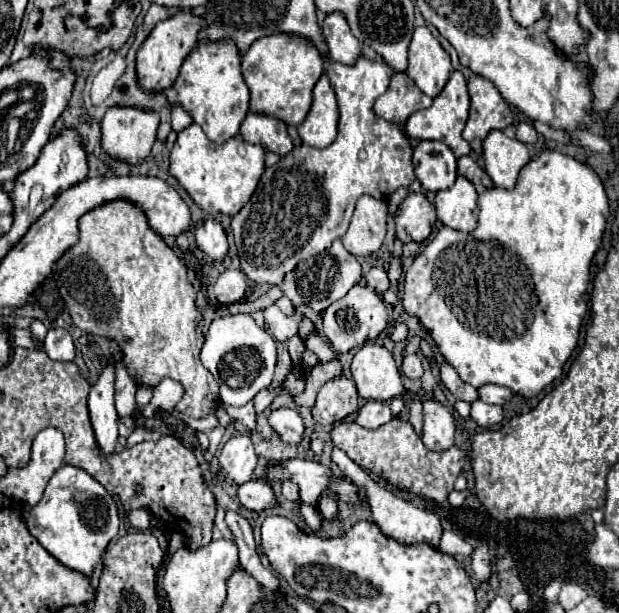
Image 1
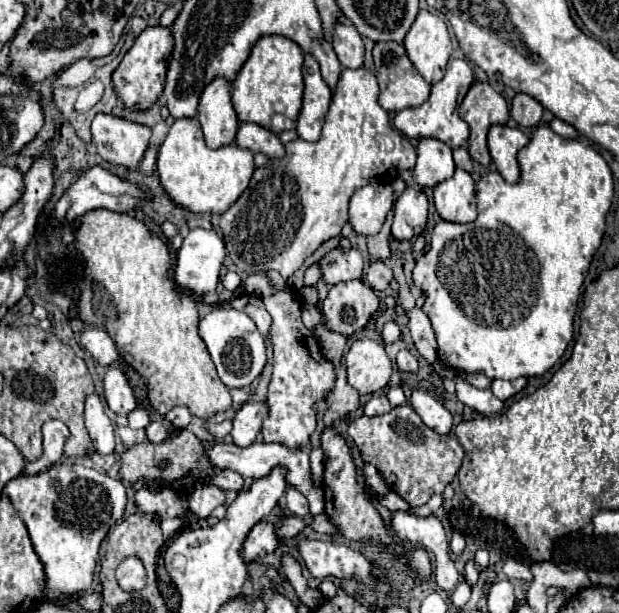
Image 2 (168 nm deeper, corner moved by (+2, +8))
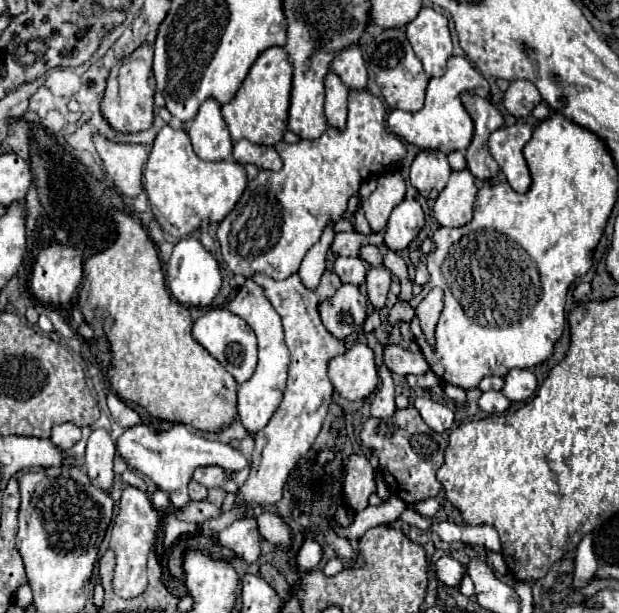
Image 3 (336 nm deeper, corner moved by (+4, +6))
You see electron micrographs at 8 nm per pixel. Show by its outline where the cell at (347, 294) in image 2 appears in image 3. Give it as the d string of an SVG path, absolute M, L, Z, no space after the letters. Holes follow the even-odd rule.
M342 284L336 294L318 306L322 324L334 338L346 338L366 318L366 296L358 286Z

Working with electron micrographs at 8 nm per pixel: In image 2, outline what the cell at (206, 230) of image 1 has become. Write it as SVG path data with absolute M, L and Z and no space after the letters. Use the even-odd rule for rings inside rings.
M194 228L190 234L184 238L178 254L176 254L176 266L174 266L174 280L182 290L190 290L198 296L212 294L216 292L218 280L220 280L220 268L226 258L226 248L224 240L214 232L214 230L204 230L204 228Z

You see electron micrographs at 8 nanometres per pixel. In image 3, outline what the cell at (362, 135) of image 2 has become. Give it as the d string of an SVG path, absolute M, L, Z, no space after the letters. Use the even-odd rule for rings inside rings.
M350 90L348 120L344 130L328 126L326 132L316 140L300 140L296 144L278 142L274 148L278 150L284 166L278 172L260 170L260 174L248 182L234 210L218 224L216 236L228 270L246 278L254 276L256 272L264 272L276 280L284 280L296 274L302 258L320 240L326 226L334 226L340 218L344 218L348 198L354 196L366 180L396 168L404 160L406 146L386 128L384 118L386 110L380 98L372 96L368 90Z

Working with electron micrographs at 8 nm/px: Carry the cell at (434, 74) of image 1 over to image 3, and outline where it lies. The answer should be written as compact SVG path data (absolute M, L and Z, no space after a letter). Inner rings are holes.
M422 8L420 14L406 26L406 36L416 58L422 62L426 76L442 76L446 70L446 60L452 56L446 16L432 8Z

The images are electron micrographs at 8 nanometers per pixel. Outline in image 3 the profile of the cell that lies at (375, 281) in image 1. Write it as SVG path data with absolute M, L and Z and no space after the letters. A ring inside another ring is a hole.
M384 266L370 268L366 274L366 286L368 286L368 298L374 304L374 308L382 308L390 288L390 270Z

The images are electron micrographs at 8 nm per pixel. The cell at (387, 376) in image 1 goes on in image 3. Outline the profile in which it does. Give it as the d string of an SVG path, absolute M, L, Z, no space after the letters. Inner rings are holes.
M356 342L342 354L334 358L328 366L330 382L334 390L346 400L364 400L378 386L378 370L374 352L368 344Z

